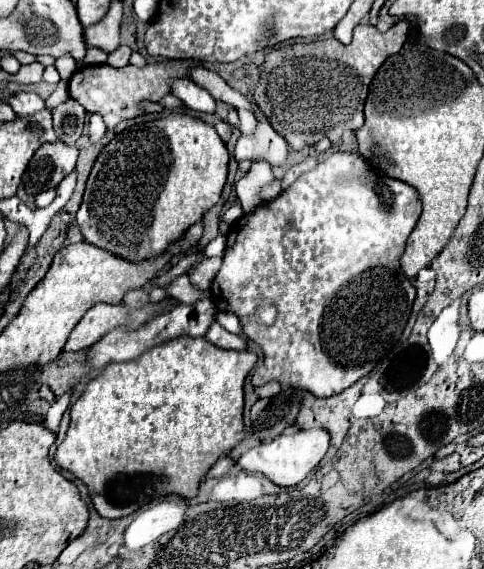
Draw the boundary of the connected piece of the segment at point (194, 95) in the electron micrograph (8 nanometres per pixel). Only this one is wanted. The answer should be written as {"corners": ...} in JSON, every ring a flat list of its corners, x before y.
{"corners":[[191,79,173,80,171,93,195,111,207,111,207,113,215,111,215,99,205,89,197,87]]}

